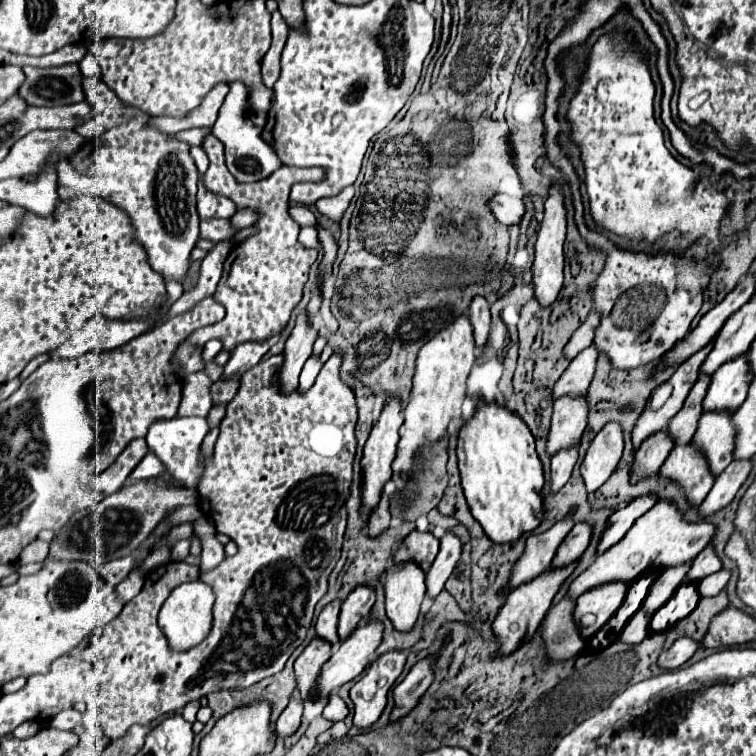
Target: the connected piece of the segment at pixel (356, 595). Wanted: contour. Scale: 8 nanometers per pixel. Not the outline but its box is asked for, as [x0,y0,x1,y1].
[338,587,376,643]

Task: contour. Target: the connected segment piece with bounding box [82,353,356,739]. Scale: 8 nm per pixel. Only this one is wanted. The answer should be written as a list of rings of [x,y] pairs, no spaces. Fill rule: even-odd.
[[[334,353],[322,367],[322,371],[318,373],[316,377],[316,383],[314,387],[310,387],[304,395],[300,395],[298,391],[294,391],[292,395],[280,395],[278,393],[278,385],[276,385],[276,375],[282,367],[282,361],[284,357],[282,355],[272,355],[270,359],[262,359],[258,365],[254,365],[250,371],[246,371],[240,379],[240,389],[238,389],[238,395],[228,403],[226,407],[226,415],[220,423],[220,435],[218,435],[218,441],[216,441],[216,447],[214,447],[214,457],[212,461],[206,465],[204,469],[204,475],[200,479],[200,485],[198,485],[198,507],[202,511],[204,517],[212,519],[212,523],[216,525],[216,531],[218,533],[224,533],[228,535],[230,539],[234,539],[238,543],[238,553],[234,557],[228,557],[224,563],[220,563],[220,567],[212,569],[212,571],[200,572],[200,569],[196,565],[188,565],[184,561],[168,561],[166,565],[154,569],[152,573],[146,575],[144,579],[144,587],[142,591],[130,601],[124,605],[122,613],[110,621],[108,625],[104,625],[102,633],[92,639],[92,643],[82,651],[84,659],[88,663],[92,663],[92,667],[98,667],[98,669],[104,669],[102,673],[102,679],[100,679],[100,687],[98,687],[98,704],[100,712],[100,725],[102,725],[102,731],[108,739],[118,739],[122,737],[128,727],[132,727],[134,723],[140,723],[140,725],[148,725],[150,721],[154,719],[160,719],[164,717],[166,713],[174,713],[174,711],[180,711],[188,701],[194,701],[194,699],[200,699],[212,691],[220,691],[220,689],[242,689],[242,687],[248,687],[248,685],[254,685],[258,683],[260,679],[266,679],[278,671],[282,671],[282,667],[286,665],[288,657],[294,653],[294,649],[304,641],[306,637],[306,631],[312,623],[312,617],[314,617],[314,607],[316,603],[322,599],[322,595],[326,593],[326,587],[328,587],[328,575],[330,571],[334,569],[336,561],[340,559],[340,547],[342,547],[342,537],[344,537],[344,529],[346,529],[346,499],[350,495],[350,483],[352,483],[352,461],[354,461],[354,453],[356,453],[356,437],[354,437],[354,425],[356,425],[356,401],[354,401],[354,393],[352,389],[340,379],[338,375],[338,369],[340,369],[340,355]],[[312,539],[312,557],[304,557],[304,549],[308,545],[308,541]],[[201,578],[206,584],[210,585],[214,589],[214,595],[216,595],[216,617],[214,617],[214,627],[212,627],[212,633],[210,637],[206,637],[200,645],[196,645],[194,649],[190,651],[184,651],[184,653],[176,653],[168,647],[166,643],[166,637],[164,633],[160,631],[160,627],[156,625],[156,617],[158,617],[158,611],[160,607],[164,605],[164,601],[168,599],[170,591],[186,581],[194,581],[194,579]],[[144,675],[144,681],[138,683],[138,677]]]

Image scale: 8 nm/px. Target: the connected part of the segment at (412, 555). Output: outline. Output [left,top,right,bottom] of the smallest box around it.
[396,531,440,571]

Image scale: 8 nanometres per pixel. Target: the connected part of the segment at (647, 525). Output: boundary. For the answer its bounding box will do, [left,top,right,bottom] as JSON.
[566,501,714,599]

